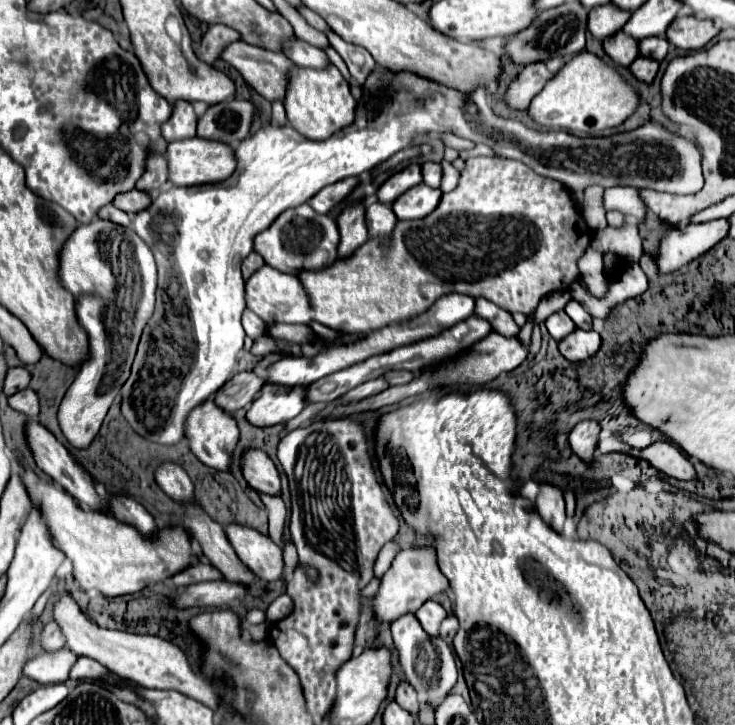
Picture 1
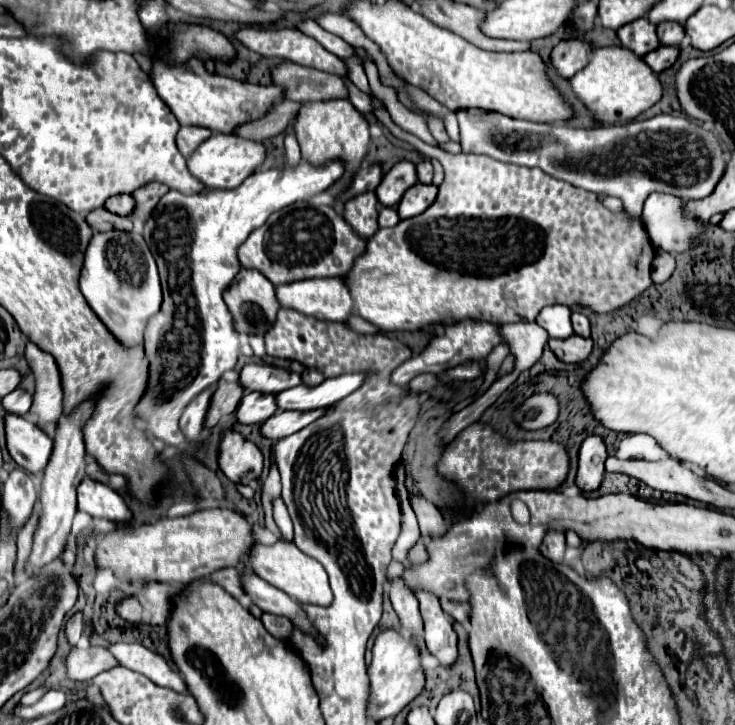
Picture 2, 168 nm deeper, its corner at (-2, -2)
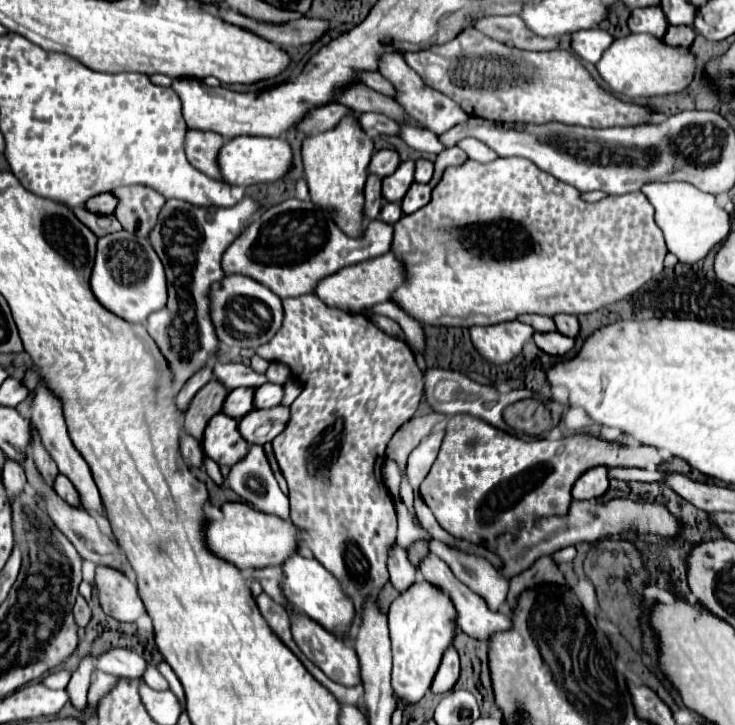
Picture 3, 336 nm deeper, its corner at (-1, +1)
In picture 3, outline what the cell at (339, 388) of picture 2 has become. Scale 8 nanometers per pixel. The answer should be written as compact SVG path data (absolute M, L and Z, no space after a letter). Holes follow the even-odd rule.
M265 382L263 386L255 388L255 408L271 408L271 406L279 406L283 398L283 388L271 382Z

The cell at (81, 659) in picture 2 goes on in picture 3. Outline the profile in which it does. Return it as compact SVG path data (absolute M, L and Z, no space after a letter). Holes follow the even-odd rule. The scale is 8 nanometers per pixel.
M115 648L97 658L97 668L123 678L143 678L147 662L145 658L127 648Z

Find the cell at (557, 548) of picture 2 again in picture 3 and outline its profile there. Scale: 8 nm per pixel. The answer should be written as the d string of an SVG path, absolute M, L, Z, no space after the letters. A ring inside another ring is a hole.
M551 556L539 558L529 570L525 570L525 572L517 574L515 578L511 578L511 588L509 588L509 594L507 594L507 606L509 606L509 610L515 610L519 594L523 590L535 588L539 584L557 584L557 586L565 584L563 574L559 572L559 568L557 568L557 564L553 562Z

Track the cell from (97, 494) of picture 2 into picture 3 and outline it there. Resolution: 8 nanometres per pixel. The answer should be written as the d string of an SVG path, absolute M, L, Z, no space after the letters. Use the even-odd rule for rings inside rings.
M59 474L59 476L55 478L53 488L55 488L55 492L57 492L57 494L67 502L67 504L71 504L71 506L79 506L77 490L73 490L73 484L71 484L63 474Z

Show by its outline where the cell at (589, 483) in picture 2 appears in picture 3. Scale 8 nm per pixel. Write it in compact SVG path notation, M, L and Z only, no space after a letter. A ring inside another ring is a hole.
M595 468L585 472L573 486L573 498L575 500L595 500L603 496L609 488L609 478L605 468Z

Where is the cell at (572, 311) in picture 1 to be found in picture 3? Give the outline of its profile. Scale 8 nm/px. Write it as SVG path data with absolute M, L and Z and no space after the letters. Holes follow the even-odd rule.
M555 314L553 316L553 322L555 322L555 328L557 332L569 336L569 338L575 338L579 334L579 322L577 322L577 316L569 316L569 314Z

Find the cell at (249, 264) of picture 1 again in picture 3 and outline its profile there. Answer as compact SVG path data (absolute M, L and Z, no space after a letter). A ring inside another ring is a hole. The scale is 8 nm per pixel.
M225 276L221 282L211 284L209 290L209 314L217 334L219 344L237 346L237 348L259 348L261 344L269 342L283 320L283 306L279 296L267 290L263 284L247 278L247 276Z

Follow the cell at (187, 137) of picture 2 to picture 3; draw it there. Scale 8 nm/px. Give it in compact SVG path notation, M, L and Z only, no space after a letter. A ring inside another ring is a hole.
M187 130L187 136L185 136L187 160L197 170L207 174L209 178L223 180L221 172L219 172L219 164L217 164L217 156L219 156L219 150L223 148L223 144L225 144L225 138L215 132Z

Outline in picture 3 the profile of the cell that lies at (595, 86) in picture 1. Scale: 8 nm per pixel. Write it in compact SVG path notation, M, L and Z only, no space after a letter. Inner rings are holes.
M629 34L611 44L597 64L601 78L609 84L615 94L621 94L629 100L639 96L659 96L683 92L695 76L695 56L691 48L669 46L653 34Z

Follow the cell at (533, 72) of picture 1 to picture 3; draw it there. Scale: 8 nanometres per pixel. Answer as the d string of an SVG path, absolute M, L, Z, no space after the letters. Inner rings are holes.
M591 28L591 30L579 30L573 34L573 50L575 54L591 64L597 64L603 56L603 52L613 44L613 36L601 28Z

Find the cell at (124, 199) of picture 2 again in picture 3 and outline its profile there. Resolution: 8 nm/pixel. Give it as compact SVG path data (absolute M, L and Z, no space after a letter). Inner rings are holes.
M105 192L105 194L97 194L93 198L89 198L85 202L85 208L93 214L113 214L115 212L115 206L117 206L117 200L113 194Z

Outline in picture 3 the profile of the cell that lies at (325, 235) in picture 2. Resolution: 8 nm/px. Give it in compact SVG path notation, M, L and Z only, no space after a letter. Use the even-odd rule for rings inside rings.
M291 198L271 206L259 216L259 220L251 222L225 250L221 264L227 276L241 274L267 286L279 298L295 298L311 294L323 278L345 266L389 252L391 242L391 224L371 220L363 238L349 238L337 228L329 210L323 210L313 202Z

